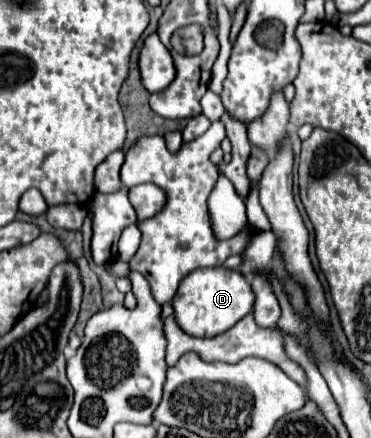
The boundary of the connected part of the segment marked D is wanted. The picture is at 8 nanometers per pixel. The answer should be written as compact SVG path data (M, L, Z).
M200 268L188 274L188 278L182 280L176 298L172 298L174 316L178 326L196 338L212 338L226 330L230 330L240 318L252 312L256 296L252 294L252 286L248 278L230 268Z

